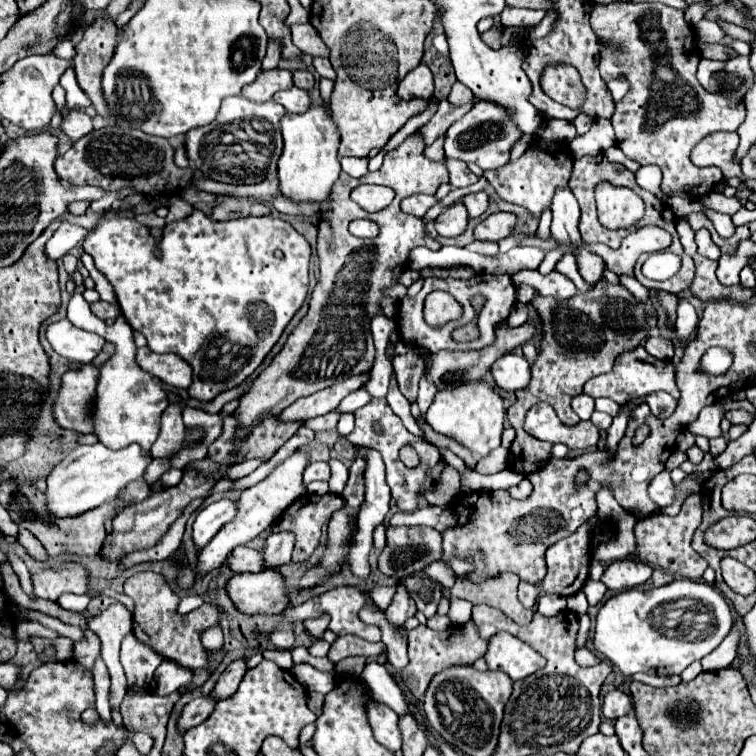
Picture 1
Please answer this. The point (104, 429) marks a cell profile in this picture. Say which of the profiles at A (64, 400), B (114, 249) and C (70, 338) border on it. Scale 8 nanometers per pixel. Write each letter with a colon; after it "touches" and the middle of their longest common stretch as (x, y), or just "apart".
A: touches (92, 401)
B: touches (127, 321)
C: touches (85, 329)

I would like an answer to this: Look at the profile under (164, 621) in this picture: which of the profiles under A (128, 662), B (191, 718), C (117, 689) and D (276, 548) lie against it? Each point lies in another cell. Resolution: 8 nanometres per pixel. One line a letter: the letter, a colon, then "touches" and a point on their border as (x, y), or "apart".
A: touches (147, 645)
B: apart
C: touches (132, 622)
D: apart

